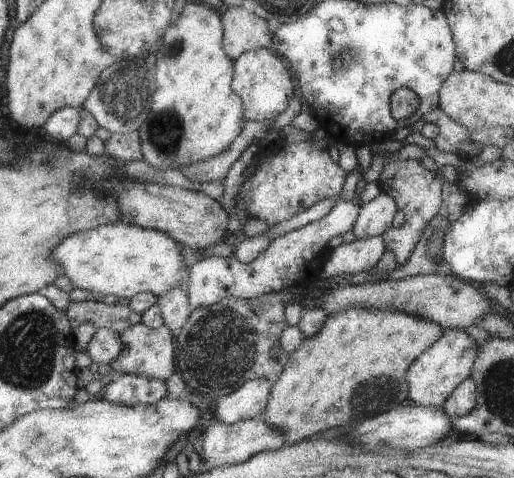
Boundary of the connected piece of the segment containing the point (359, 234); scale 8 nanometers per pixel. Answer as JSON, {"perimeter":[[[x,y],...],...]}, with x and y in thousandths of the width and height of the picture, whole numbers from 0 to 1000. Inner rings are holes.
{"perimeter":[[[739,402],[726,416],[700,431],[698,448],[687,467],[685,483],[693,500],[741,494],[761,475],[765,450],[774,433],[765,414]]]}

